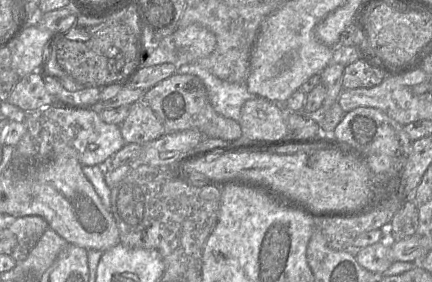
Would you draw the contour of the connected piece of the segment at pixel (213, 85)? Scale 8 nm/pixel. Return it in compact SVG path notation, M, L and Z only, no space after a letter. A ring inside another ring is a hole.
M197 64L179 65L176 73L197 76L204 84L209 102L221 116L239 122L241 108L256 97L249 93L245 83L230 83L219 79Z

